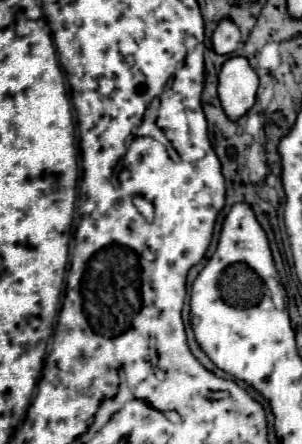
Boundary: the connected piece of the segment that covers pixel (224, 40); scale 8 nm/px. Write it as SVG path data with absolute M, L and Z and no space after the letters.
M222 20L212 34L212 50L216 54L232 54L240 44L240 30L232 20Z

